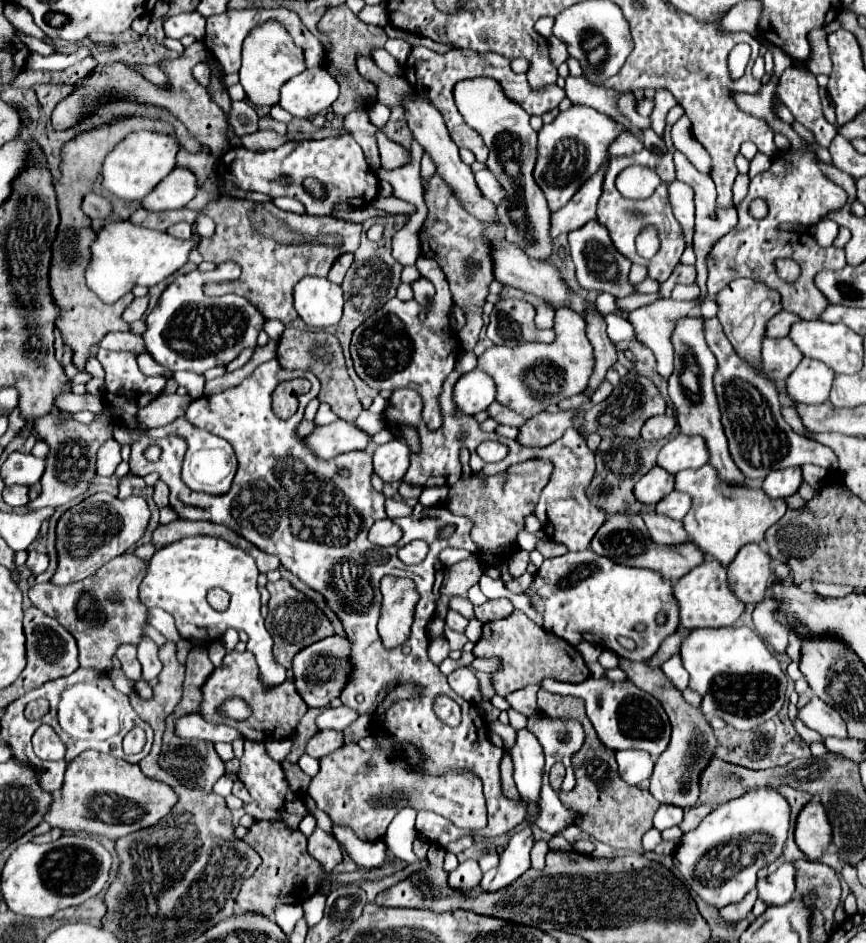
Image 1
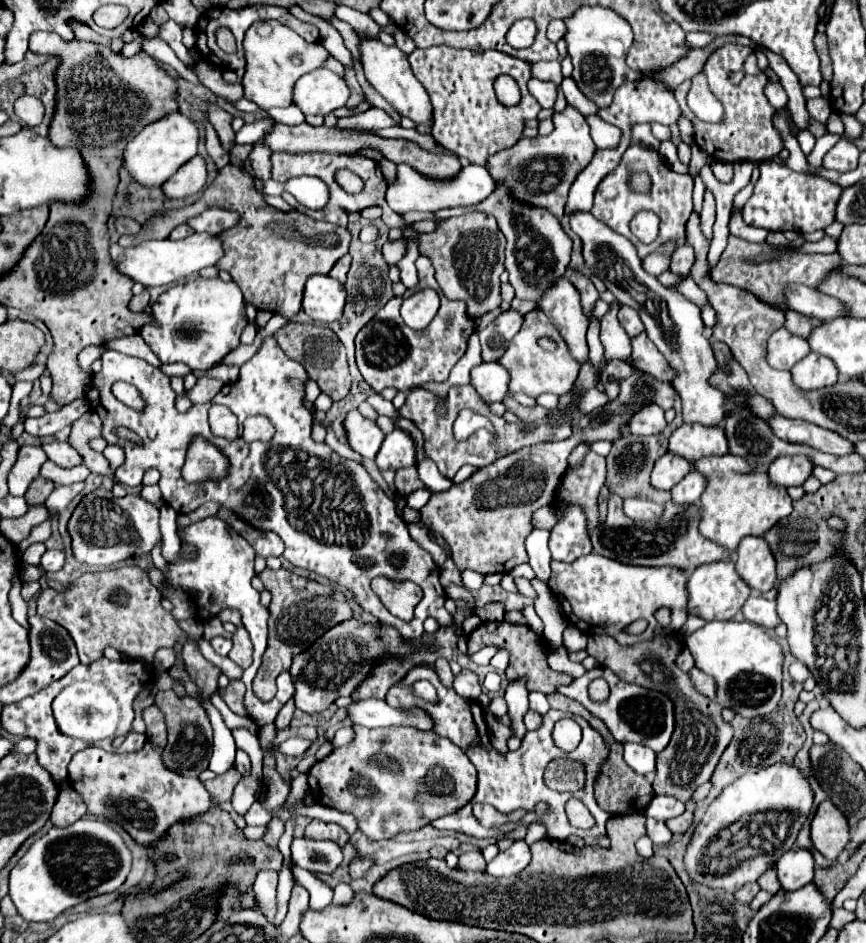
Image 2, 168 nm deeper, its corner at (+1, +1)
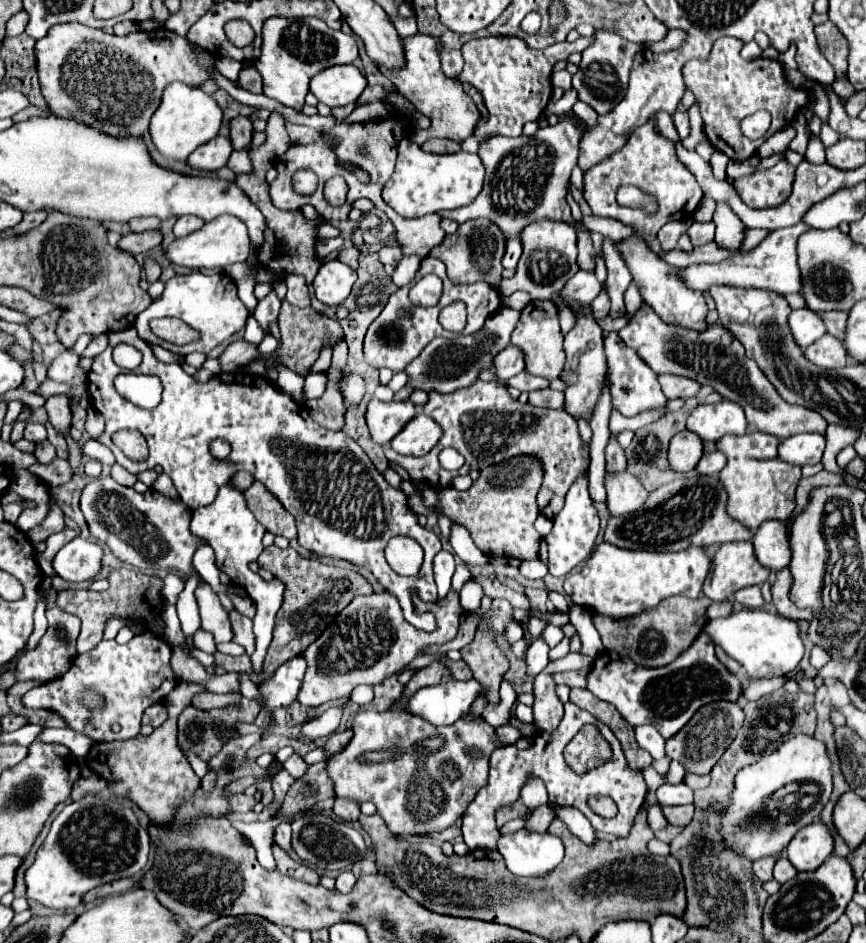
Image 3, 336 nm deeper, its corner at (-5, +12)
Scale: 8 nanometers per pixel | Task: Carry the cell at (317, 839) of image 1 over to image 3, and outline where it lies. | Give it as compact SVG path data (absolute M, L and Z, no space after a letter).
M336 797L332 809L334 809L334 815L342 821L358 821L358 817L360 817L360 803L354 799Z

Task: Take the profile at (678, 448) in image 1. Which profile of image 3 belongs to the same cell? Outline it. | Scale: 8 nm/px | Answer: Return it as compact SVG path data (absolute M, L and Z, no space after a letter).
M728 399L714 405L698 405L688 417L688 431L698 433L704 441L718 441L724 435L742 435L748 429L744 409Z

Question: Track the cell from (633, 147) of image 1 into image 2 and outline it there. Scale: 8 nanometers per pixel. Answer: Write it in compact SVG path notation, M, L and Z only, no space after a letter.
M592 115L587 116L586 121L590 124L590 130L592 130L592 138L594 138L594 144L598 148L616 148L616 144L622 140L622 132L619 128L604 120L600 120L600 116Z

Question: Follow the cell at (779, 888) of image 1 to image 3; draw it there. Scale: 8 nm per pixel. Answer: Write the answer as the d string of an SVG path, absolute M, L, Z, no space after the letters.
M816 819L792 837L786 847L786 857L798 871L814 871L830 857L832 849L834 837L828 825Z

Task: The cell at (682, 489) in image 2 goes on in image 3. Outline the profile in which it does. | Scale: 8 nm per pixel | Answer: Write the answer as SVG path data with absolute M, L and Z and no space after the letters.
M712 451L712 453L702 455L702 459L700 459L700 463L696 465L696 469L698 469L698 473L702 473L702 475L716 475L716 473L722 471L724 465L726 465L724 453L722 453L722 451Z

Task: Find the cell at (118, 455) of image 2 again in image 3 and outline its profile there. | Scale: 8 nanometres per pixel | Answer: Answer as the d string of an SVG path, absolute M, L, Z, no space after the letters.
M93 407L87 409L85 428L92 439L97 439L104 431L105 420Z

